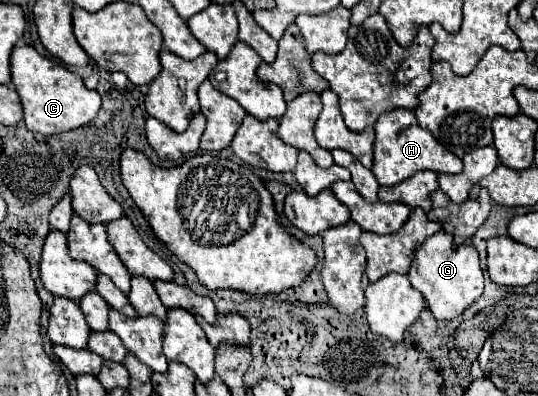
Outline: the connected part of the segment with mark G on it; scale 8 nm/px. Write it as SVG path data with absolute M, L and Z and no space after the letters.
M445 231L431 235L415 251L415 269L409 269L411 285L427 301L427 309L435 319L455 319L459 317L475 299L483 293L483 271L479 267L479 253L473 245L453 245L453 237Z

